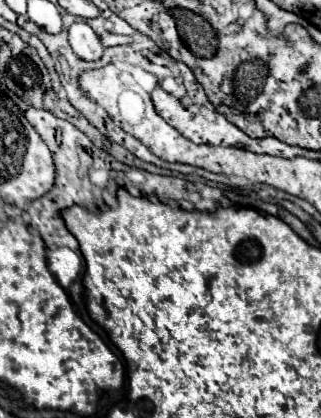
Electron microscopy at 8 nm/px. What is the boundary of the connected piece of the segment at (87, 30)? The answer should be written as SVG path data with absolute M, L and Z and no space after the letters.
M77 21L69 27L69 43L83 61L99 61L103 57L101 41L85 21Z

